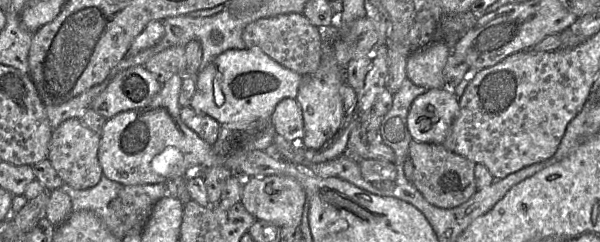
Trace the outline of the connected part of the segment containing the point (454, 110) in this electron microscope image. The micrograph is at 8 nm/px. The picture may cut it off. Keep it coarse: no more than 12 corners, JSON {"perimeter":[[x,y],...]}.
{"perimeter":[[451,88],[412,102],[407,128],[416,141],[442,144],[459,112]]}

